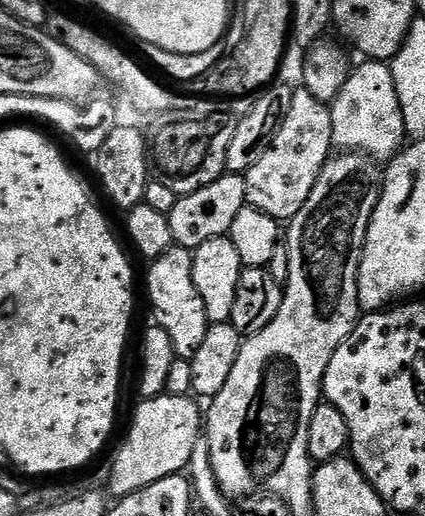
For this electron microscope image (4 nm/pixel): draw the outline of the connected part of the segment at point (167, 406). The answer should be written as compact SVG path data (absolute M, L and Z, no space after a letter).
M166 393L143 399L140 407L136 409L135 416L131 419L131 428L127 431L127 436L123 439L123 444L119 447L119 452L115 455L115 460L111 463L111 491L110 494L116 500L121 500L127 495L137 493L153 481L161 481L170 475L177 475L186 472L189 461L193 457L193 449L201 442L201 432L205 427L205 415L200 404L191 395L168 395Z

